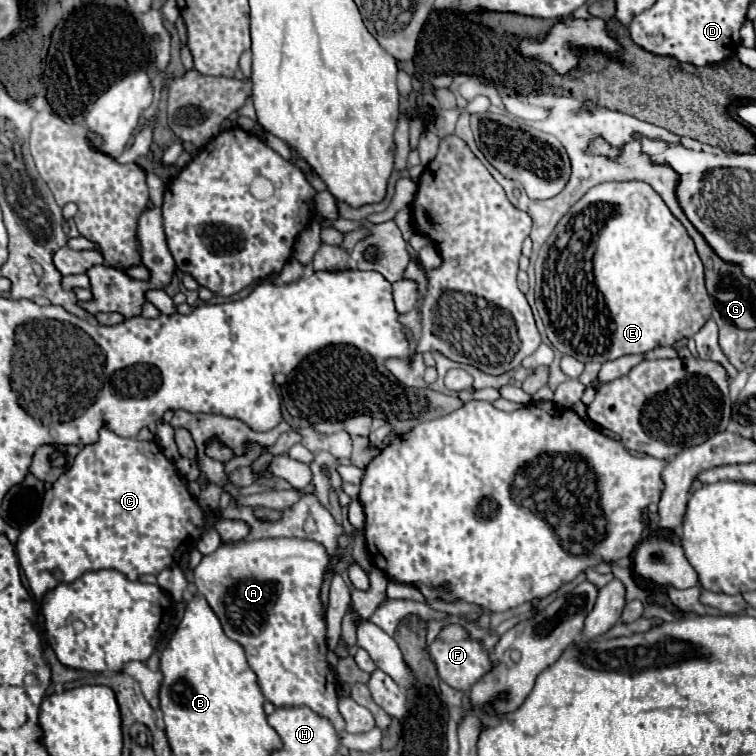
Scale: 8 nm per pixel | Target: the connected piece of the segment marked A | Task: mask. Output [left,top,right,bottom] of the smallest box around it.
[194,538,382,752]

